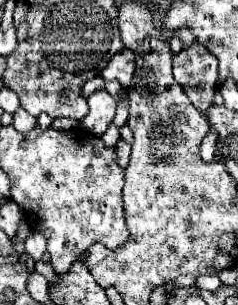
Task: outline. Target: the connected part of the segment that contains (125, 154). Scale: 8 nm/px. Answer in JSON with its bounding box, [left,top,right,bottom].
[115,139,131,169]

